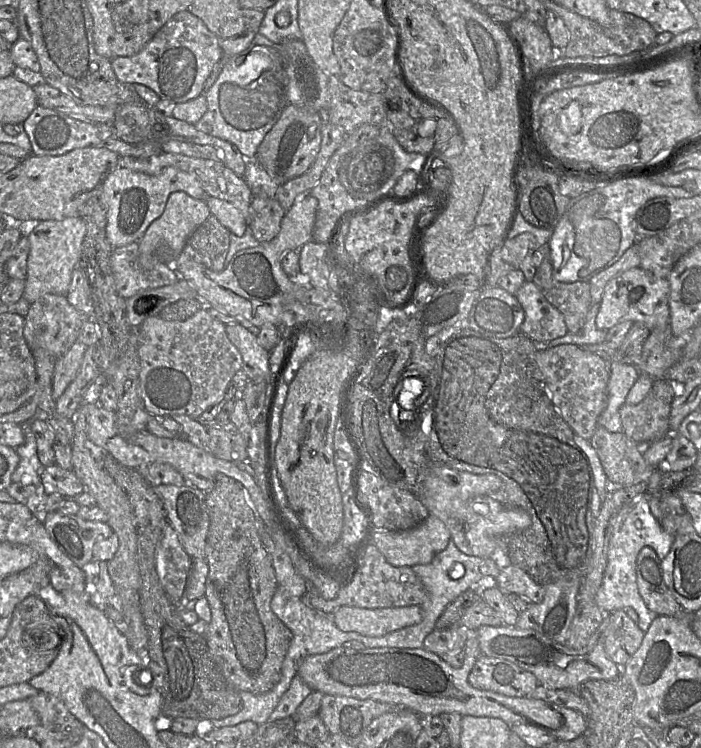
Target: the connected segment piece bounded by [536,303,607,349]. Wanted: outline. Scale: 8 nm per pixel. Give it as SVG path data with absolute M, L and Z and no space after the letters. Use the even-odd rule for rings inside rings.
M600 303L592 304L586 317L582 330L577 334L567 333L548 343L536 343L539 349L548 349L560 345L583 346L588 344L599 344L606 341L607 331L596 326L596 318L599 313Z

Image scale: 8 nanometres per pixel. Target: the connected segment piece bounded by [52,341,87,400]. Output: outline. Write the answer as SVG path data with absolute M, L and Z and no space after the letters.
M76 341L63 356L57 358L52 388L52 397L54 400L59 399L75 379L86 348L85 344Z

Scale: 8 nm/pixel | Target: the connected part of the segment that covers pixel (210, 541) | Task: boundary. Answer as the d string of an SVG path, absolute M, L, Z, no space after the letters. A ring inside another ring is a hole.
M217 474L214 487L203 492L210 519L205 546L209 568L205 597L212 613L204 636L221 673L232 687L263 694L280 681L293 634L271 609L278 585L270 555L258 536L260 518L253 510L246 488L233 478Z

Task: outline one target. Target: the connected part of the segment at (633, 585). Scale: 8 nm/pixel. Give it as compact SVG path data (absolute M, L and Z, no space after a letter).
M644 493L636 494L623 505L613 521L607 565L602 583L596 593L596 604L606 615L615 610L632 607L638 615L638 627L643 632L648 630L658 615L647 607L639 593L636 576L637 556L643 547L649 546L663 561L672 547L674 538L675 535L667 533L652 514L647 496Z

